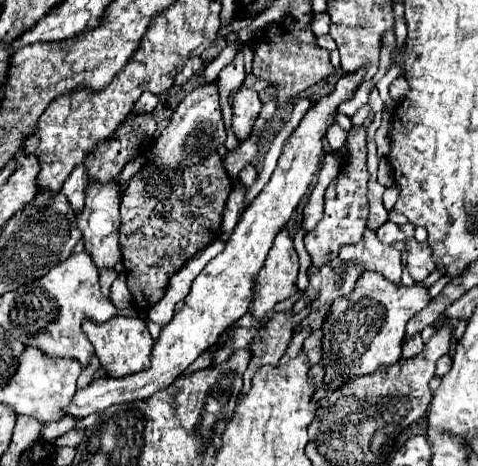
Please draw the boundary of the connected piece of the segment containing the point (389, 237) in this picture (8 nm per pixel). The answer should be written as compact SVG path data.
M387 221L385 225L381 225L379 229L377 229L377 237L383 241L383 243L397 243L397 241L405 241L405 235L403 235L403 231L401 231L401 227L399 225L395 225L395 223L391 223L391 221Z

